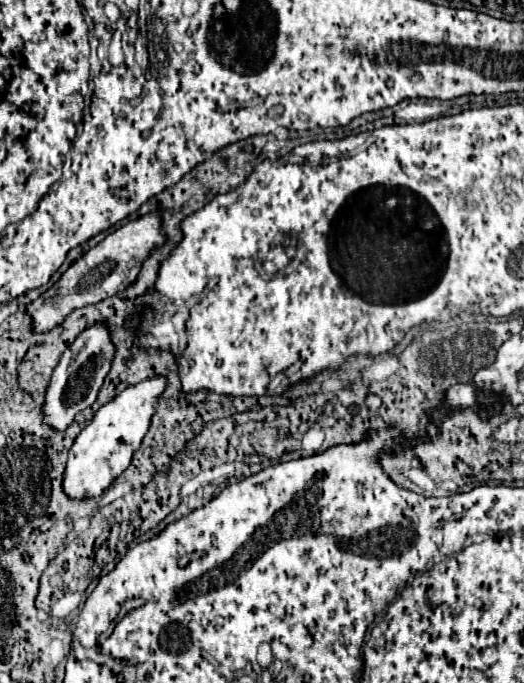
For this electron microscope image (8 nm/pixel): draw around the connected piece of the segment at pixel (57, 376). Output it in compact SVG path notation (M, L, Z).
M99 322L83 330L75 338L75 342L63 352L57 368L51 374L51 380L45 392L45 402L41 406L43 422L55 430L61 430L61 432L67 430L67 426L75 420L75 416L95 402L97 392L103 384L103 378L107 376L111 368L111 358L113 358L113 344L109 338L109 328L103 322Z

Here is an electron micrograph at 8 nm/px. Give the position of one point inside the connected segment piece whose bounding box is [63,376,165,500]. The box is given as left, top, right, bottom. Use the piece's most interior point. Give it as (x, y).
(104, 449)

